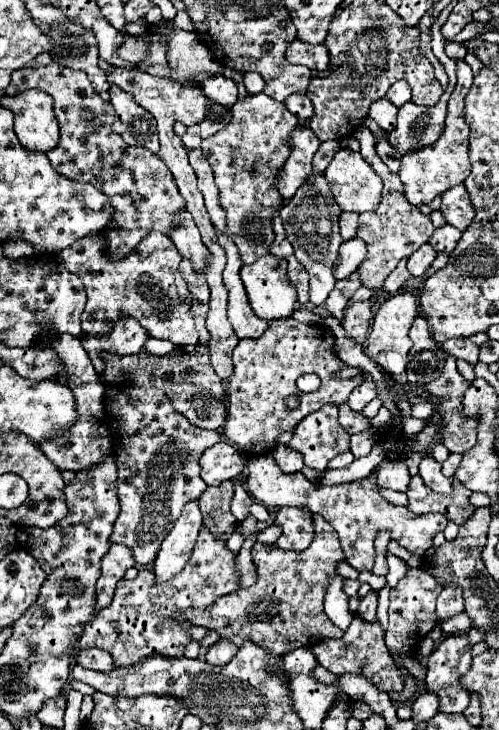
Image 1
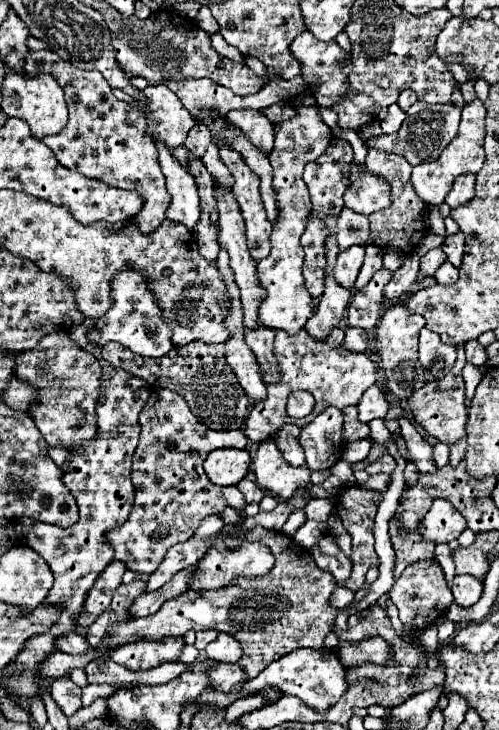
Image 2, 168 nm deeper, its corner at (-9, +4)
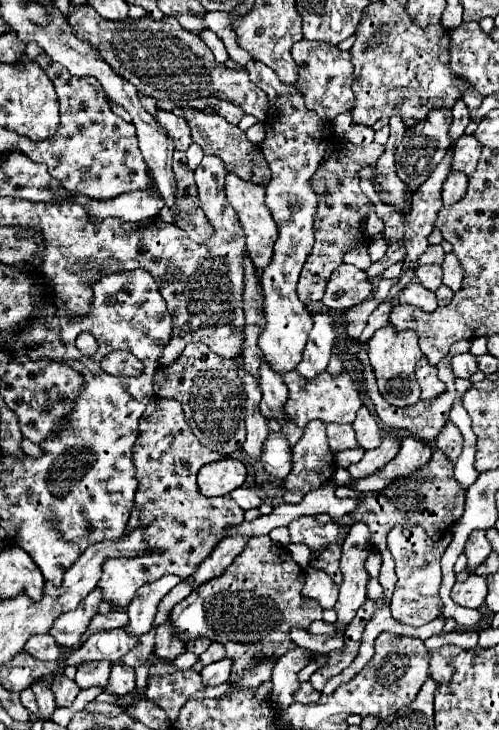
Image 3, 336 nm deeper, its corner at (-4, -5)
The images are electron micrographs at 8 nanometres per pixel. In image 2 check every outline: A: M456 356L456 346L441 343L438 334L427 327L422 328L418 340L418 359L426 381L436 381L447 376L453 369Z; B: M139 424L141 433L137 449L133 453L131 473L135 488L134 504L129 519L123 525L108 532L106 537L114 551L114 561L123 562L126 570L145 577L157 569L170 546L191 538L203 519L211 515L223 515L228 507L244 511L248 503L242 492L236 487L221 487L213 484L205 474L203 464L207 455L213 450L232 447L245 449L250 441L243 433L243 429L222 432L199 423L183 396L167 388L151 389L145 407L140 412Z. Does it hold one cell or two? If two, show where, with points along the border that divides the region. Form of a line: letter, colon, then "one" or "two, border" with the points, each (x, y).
A: one
B: one

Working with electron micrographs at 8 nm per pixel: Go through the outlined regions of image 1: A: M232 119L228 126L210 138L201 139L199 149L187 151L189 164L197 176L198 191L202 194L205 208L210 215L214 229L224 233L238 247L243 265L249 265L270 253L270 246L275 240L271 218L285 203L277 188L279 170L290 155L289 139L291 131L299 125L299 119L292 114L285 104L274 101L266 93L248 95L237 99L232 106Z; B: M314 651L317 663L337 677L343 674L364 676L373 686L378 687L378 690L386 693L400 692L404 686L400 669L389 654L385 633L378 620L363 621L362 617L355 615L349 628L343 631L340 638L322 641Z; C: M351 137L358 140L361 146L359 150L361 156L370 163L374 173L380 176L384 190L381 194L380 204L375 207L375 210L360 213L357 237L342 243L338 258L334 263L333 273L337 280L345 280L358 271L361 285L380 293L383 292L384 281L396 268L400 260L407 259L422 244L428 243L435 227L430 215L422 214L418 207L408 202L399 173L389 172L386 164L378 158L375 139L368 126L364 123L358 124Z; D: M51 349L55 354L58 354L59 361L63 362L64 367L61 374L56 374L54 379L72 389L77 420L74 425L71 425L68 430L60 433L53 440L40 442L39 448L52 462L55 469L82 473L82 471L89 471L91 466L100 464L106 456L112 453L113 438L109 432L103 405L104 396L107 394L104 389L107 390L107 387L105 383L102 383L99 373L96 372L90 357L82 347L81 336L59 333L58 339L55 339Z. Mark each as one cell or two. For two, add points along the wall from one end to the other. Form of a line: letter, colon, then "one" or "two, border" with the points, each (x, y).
A: two, border (199, 148), (211, 168), (218, 191), (219, 205), (225, 213), (224, 232)
B: one
C: two, border (356, 237), (359, 237), (367, 245), (367, 254), (356, 268), (357, 270)
D: one

